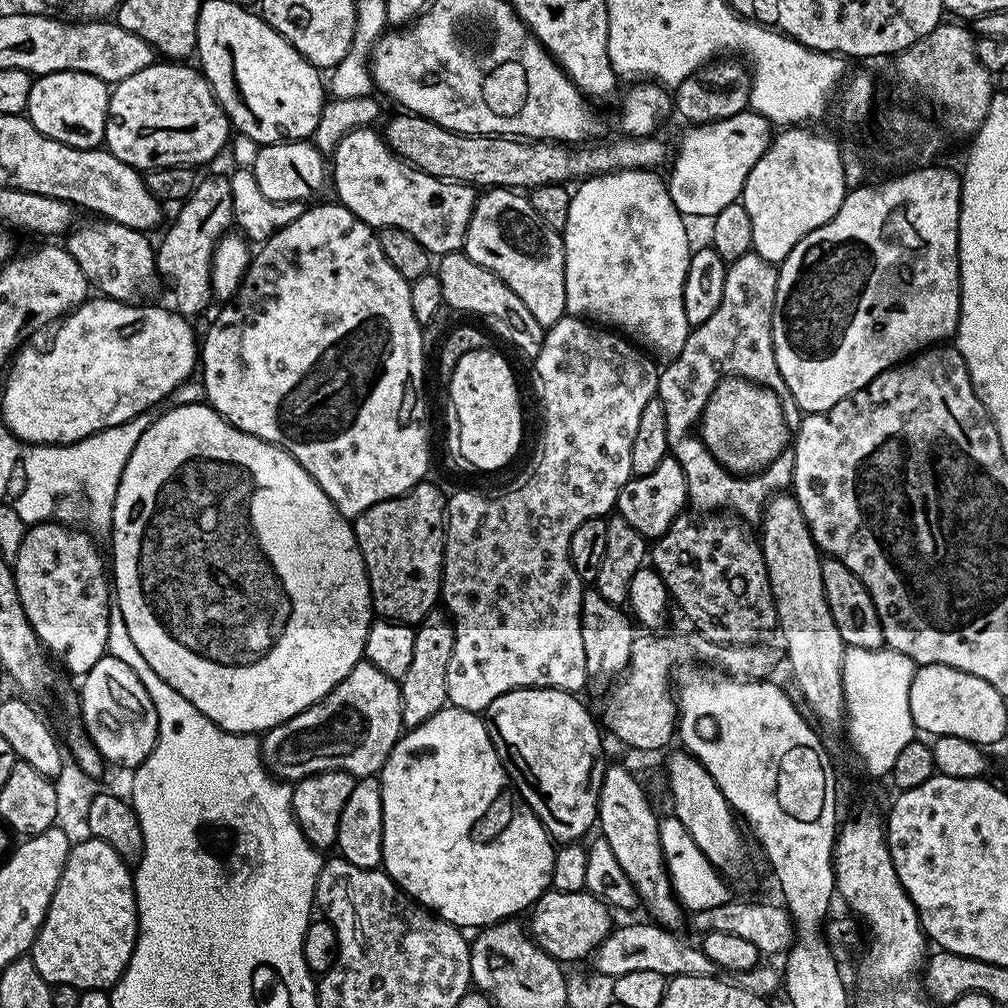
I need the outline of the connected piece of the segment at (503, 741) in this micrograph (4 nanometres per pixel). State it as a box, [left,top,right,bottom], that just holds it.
[482,688,606,842]

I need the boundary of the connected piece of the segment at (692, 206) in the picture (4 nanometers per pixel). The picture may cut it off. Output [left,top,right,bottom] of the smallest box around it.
[668,110,774,218]

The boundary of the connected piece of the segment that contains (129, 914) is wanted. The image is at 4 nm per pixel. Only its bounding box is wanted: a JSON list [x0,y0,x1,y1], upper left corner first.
[30,838,136,989]

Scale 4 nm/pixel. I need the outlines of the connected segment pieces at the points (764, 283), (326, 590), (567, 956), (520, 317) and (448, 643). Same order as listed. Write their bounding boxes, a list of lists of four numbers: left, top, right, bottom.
[[656,252,802,522],[110,402,374,734],[530,890,610,961],[434,250,545,358],[398,610,456,729]]

